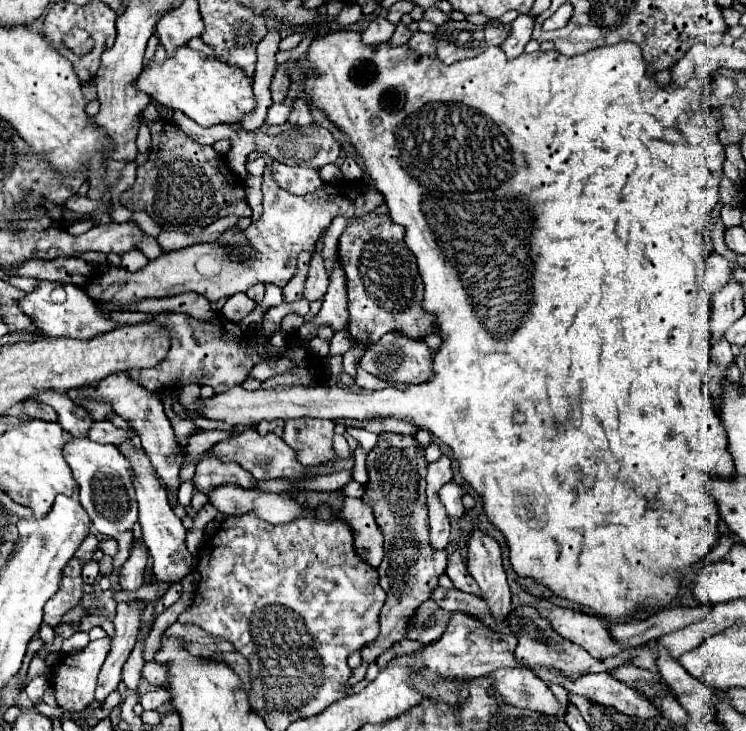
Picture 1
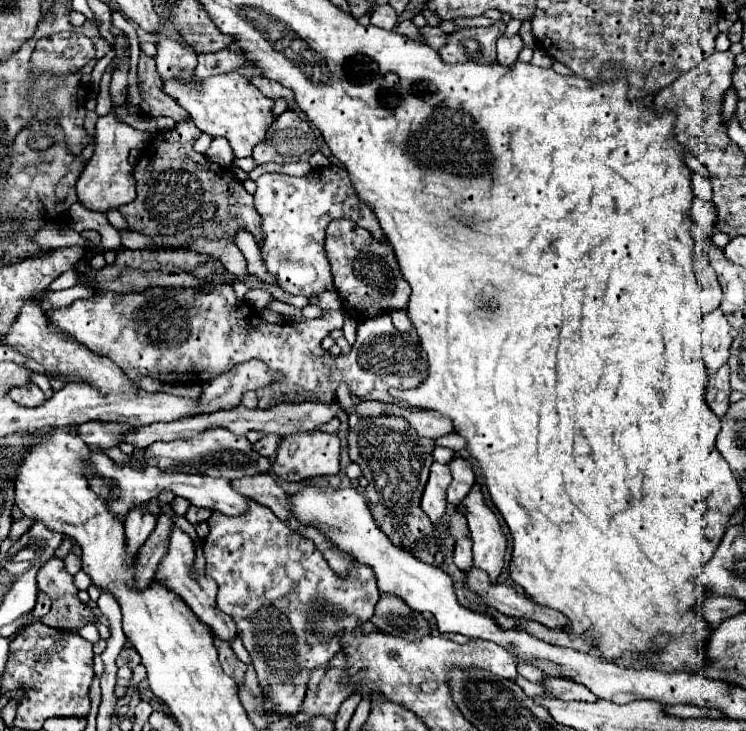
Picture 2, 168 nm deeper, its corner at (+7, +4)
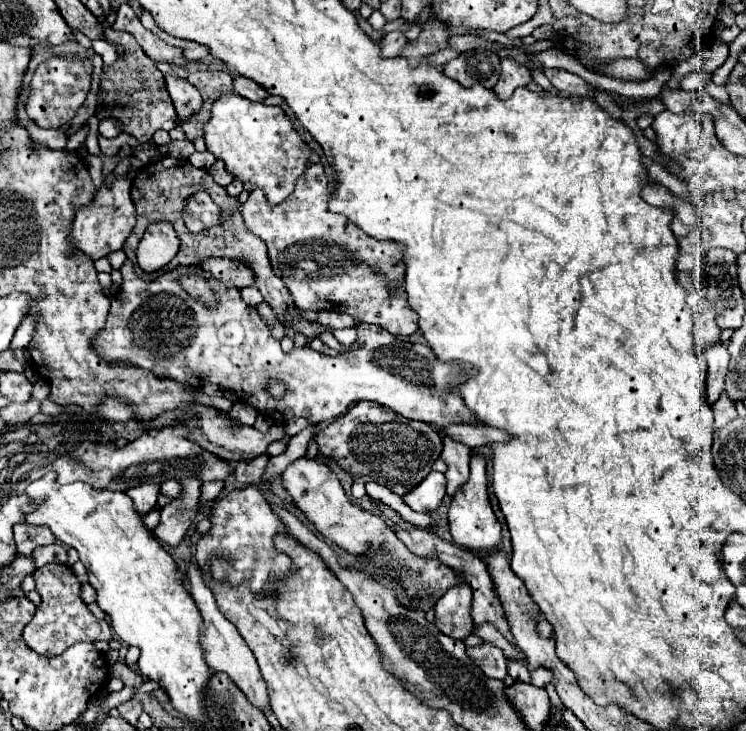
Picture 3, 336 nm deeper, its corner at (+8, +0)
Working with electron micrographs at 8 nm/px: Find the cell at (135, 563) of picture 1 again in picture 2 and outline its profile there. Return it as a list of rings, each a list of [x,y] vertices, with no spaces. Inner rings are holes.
[[[137,505],[135,509],[129,511],[127,519],[125,519],[125,553],[127,553],[127,561],[133,561],[135,553],[141,549],[141,545],[149,539],[149,535],[155,529],[155,515],[149,515],[143,511],[141,505]]]

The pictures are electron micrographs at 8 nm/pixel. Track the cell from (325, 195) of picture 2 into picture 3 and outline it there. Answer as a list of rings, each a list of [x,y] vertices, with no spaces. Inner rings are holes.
[[[320,163],[310,165],[306,173],[296,183],[292,197],[282,201],[280,205],[268,205],[264,201],[262,191],[252,191],[248,201],[242,205],[242,217],[246,227],[253,234],[266,241],[270,253],[270,265],[274,273],[284,281],[290,289],[294,303],[302,311],[338,311],[350,313],[356,319],[380,325],[392,335],[414,335],[418,331],[418,315],[408,309],[408,297],[404,291],[404,247],[396,245],[396,241],[378,241],[366,235],[358,225],[348,221],[342,215],[334,215],[328,211],[328,179]],[[390,283],[398,283],[396,291],[390,291]]]

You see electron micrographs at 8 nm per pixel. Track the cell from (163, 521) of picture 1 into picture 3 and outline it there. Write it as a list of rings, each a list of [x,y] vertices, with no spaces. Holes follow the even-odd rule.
[[[188,565],[186,575],[188,575],[188,583],[190,583],[190,589],[192,589],[194,603],[196,603],[198,611],[200,611],[200,615],[204,617],[204,621],[202,621],[204,629],[200,629],[200,645],[204,645],[204,661],[206,661],[206,665],[212,671],[228,673],[230,679],[248,697],[248,701],[252,705],[256,705],[256,709],[260,709],[262,713],[270,711],[270,699],[268,699],[268,691],[266,691],[266,681],[264,681],[264,677],[262,677],[262,673],[258,669],[254,653],[248,649],[246,641],[240,637],[238,629],[230,621],[226,621],[226,617],[218,611],[212,591],[202,581],[202,571],[196,565]]]

